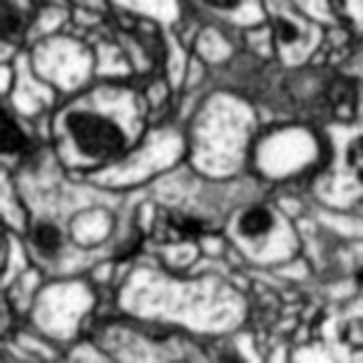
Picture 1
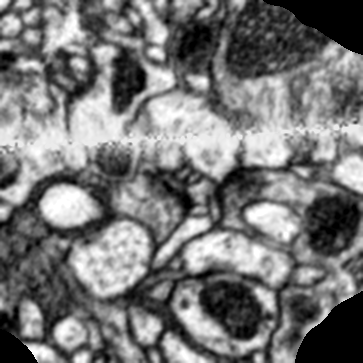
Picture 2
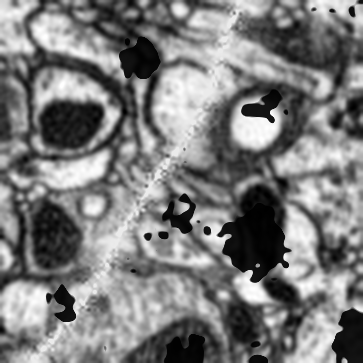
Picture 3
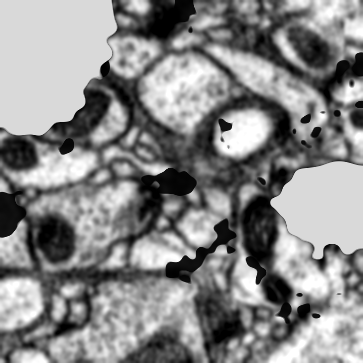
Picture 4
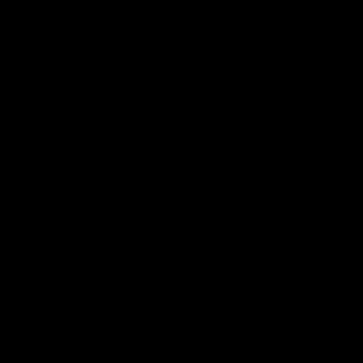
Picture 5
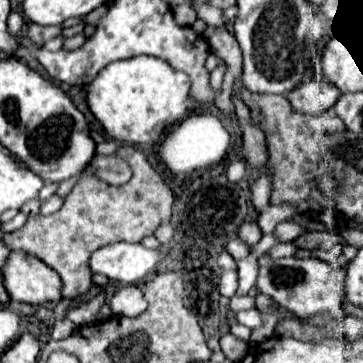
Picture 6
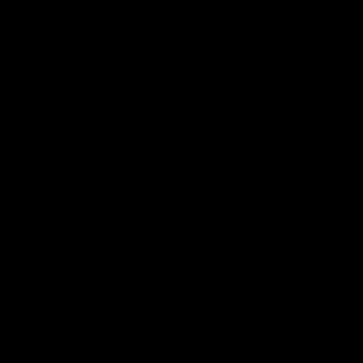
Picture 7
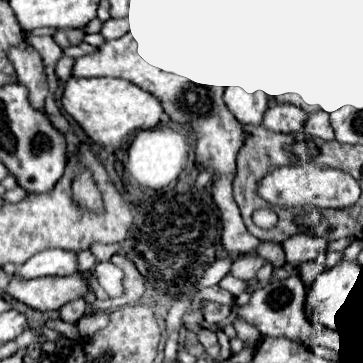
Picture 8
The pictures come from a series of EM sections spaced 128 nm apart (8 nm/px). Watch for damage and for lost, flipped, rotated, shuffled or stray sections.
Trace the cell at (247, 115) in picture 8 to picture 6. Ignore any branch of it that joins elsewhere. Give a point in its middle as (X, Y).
(274, 53)

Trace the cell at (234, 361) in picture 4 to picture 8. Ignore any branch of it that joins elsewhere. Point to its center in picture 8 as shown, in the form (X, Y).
(209, 340)

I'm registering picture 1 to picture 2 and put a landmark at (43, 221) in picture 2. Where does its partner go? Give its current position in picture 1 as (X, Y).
(291, 128)

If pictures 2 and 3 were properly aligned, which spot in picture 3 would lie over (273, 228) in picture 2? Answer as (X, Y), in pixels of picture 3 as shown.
(85, 196)

